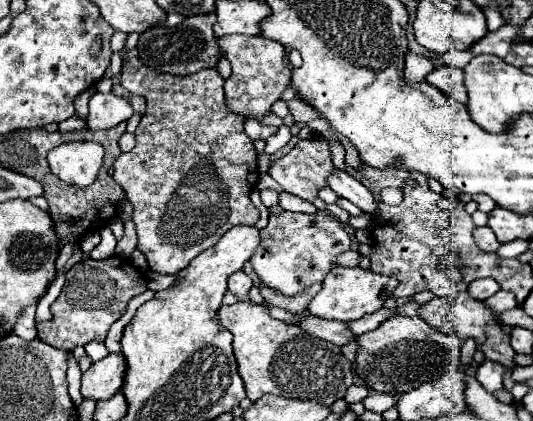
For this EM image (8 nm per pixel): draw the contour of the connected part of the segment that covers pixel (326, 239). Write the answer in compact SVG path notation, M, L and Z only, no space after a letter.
M280 212L270 214L270 222L260 230L260 244L254 250L250 264L264 286L270 286L286 296L294 296L308 284L322 282L324 276L334 268L334 258L350 250L350 236L342 224L326 212L296 214Z

